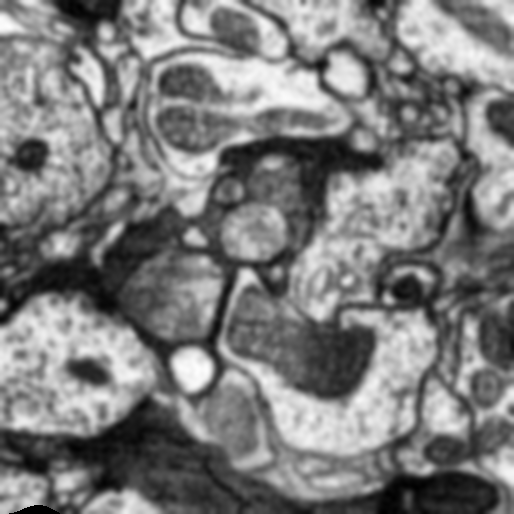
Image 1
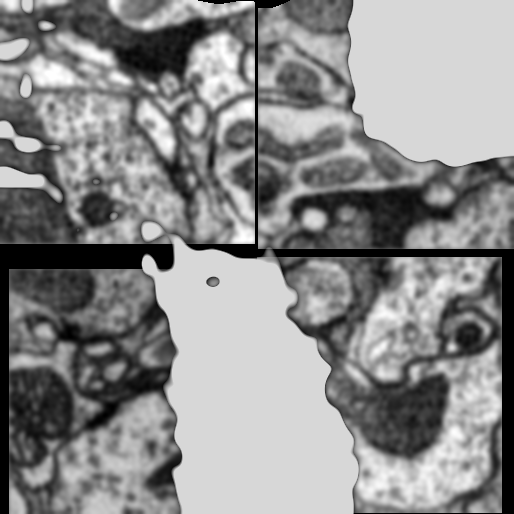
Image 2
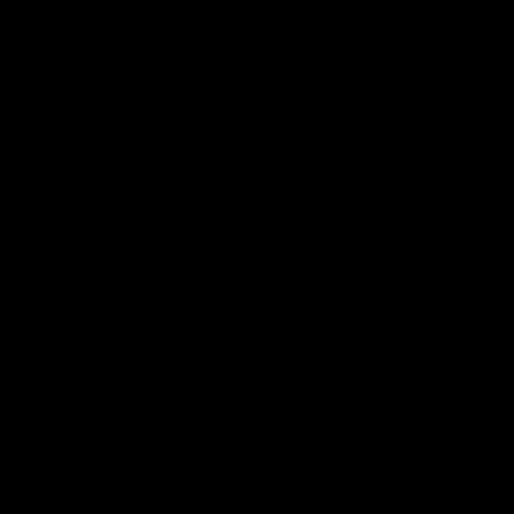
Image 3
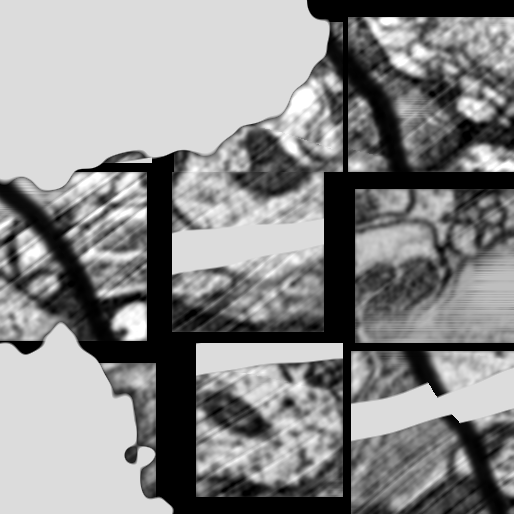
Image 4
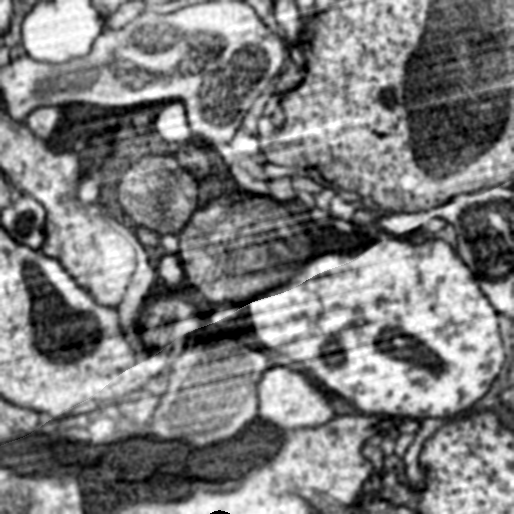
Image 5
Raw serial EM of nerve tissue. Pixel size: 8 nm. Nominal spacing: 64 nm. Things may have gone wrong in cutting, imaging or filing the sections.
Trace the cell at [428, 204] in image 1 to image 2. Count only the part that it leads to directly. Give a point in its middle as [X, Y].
[429, 264]

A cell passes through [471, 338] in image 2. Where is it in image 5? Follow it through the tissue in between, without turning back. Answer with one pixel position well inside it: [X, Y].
[24, 220]

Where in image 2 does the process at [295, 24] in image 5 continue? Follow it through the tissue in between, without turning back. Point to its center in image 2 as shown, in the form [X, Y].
[193, 118]

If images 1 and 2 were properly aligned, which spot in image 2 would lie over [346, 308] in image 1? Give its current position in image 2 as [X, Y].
[412, 362]

